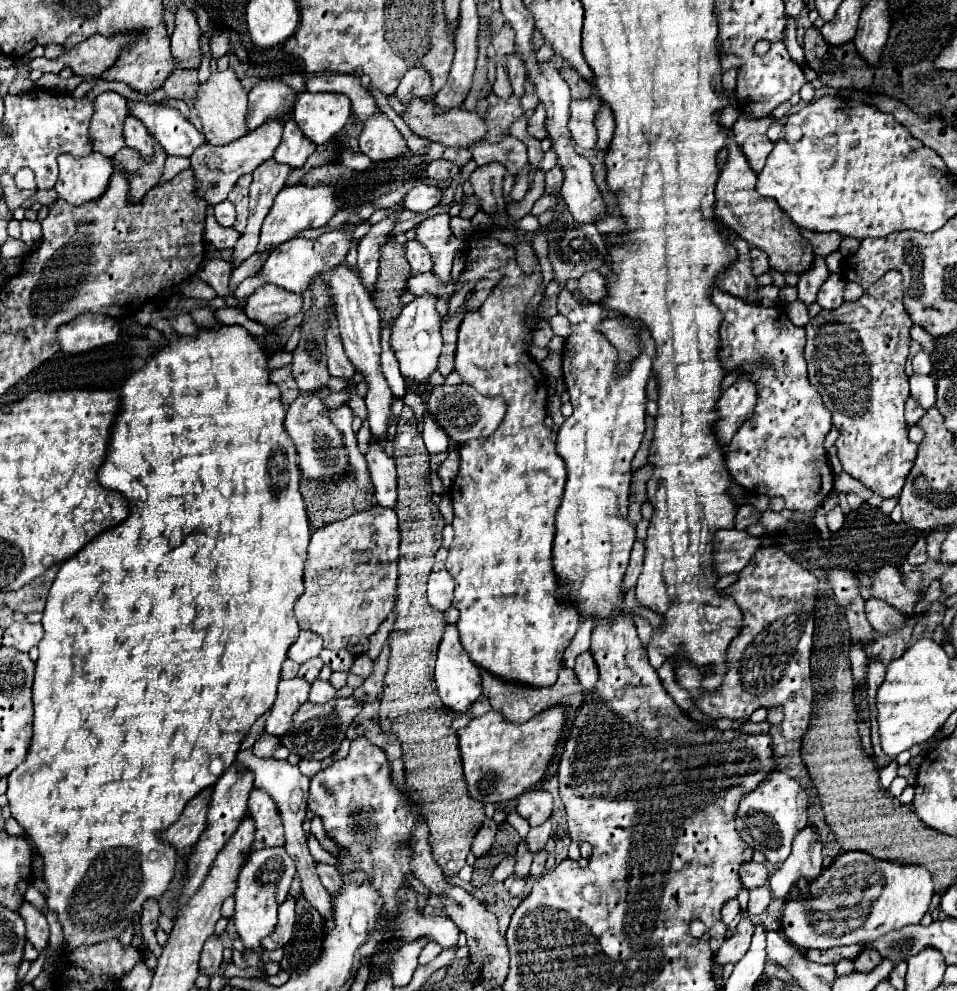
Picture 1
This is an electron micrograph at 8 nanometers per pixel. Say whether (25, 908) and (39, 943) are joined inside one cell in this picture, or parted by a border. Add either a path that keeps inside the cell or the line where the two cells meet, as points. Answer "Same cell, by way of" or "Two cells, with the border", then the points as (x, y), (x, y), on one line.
Same cell, by way of (29, 926)

